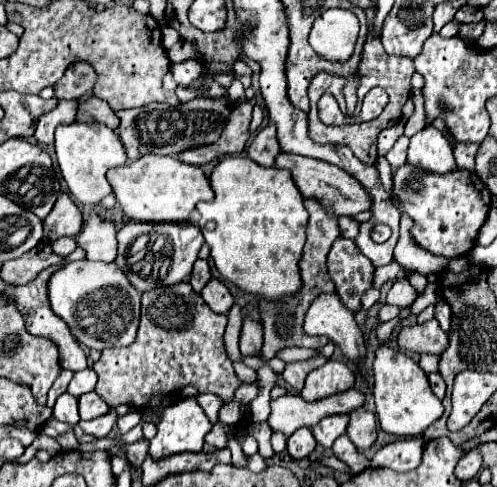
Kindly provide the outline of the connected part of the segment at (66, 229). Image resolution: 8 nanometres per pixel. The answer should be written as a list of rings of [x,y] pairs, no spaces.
[[[60,194],[52,212],[44,218],[42,242],[54,242],[60,236],[76,236],[82,230],[82,214],[68,194]]]

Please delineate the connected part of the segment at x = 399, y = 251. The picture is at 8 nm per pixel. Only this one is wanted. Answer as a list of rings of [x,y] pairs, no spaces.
[[[402,216],[400,218],[400,240],[394,248],[394,260],[406,272],[406,276],[416,270],[444,270],[448,264],[446,262],[448,258],[440,258],[440,256],[428,254],[426,250],[420,250],[420,246],[416,246],[410,236],[410,228],[412,228],[412,220],[408,216]]]

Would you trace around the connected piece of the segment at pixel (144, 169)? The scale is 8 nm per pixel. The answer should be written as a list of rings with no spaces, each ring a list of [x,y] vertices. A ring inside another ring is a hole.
[[[142,156],[136,162],[108,170],[108,182],[124,214],[140,222],[186,222],[200,200],[212,200],[214,192],[198,166],[180,162],[176,156]]]

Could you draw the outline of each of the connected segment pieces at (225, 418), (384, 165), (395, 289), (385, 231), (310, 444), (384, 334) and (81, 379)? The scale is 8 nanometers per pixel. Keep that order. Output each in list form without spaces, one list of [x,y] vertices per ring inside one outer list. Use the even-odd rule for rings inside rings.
[[[236,400],[226,402],[218,412],[218,420],[226,424],[238,424],[238,420],[242,420],[242,404]]]
[[[378,158],[376,162],[376,168],[380,172],[380,178],[382,178],[382,184],[388,192],[392,192],[392,170],[390,170],[390,164],[386,158]]]
[[[404,278],[396,280],[386,296],[386,304],[394,304],[398,308],[410,308],[414,300],[416,300],[416,290]]]
[[[376,224],[376,226],[372,228],[372,232],[370,232],[370,238],[372,238],[374,242],[378,242],[378,244],[386,242],[390,236],[391,229],[386,224]]]
[[[300,428],[288,438],[286,450],[294,460],[300,460],[300,458],[306,458],[314,448],[316,448],[316,440],[314,440],[310,428]]]
[[[398,317],[378,325],[376,327],[376,336],[379,341],[385,341],[391,334],[392,330],[399,324]]]
[[[84,368],[84,370],[80,370],[80,372],[74,374],[74,378],[72,378],[70,386],[68,386],[68,392],[72,396],[80,398],[82,394],[92,392],[94,386],[96,386],[96,372],[92,368]]]

